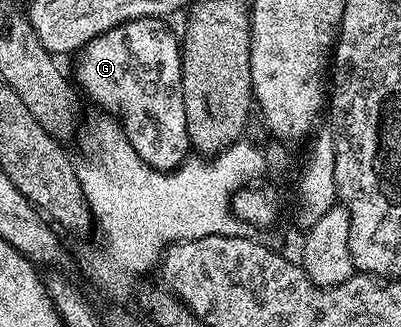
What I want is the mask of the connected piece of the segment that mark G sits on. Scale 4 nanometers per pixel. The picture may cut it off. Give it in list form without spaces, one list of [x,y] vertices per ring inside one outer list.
[[[142,16],[137,20],[127,20],[124,24],[117,25],[116,28],[109,29],[108,32],[101,33],[93,40],[85,44],[79,49],[76,60],[76,80],[75,83],[81,84],[84,87],[84,92],[100,107],[105,113],[111,114],[118,121],[121,128],[124,129],[126,138],[130,142],[130,146],[134,146],[134,150],[138,154],[138,158],[142,158],[152,168],[157,168],[160,171],[171,171],[181,164],[189,153],[190,145],[188,143],[188,131],[186,130],[186,106],[182,102],[182,90],[180,89],[180,50],[182,47],[181,41],[167,28],[165,21],[158,16]]]

